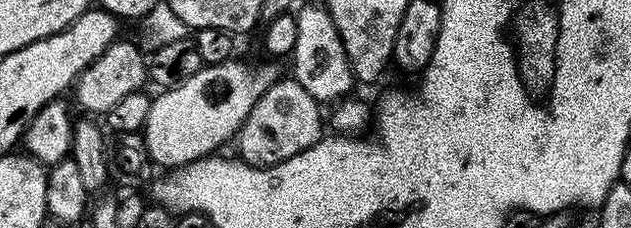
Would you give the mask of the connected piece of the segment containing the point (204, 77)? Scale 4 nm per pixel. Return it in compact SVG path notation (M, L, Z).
M235 61L204 65L203 69L189 76L185 84L177 84L152 97L149 120L145 120L141 133L155 166L174 168L186 166L188 162L198 162L201 158L214 155L218 146L225 145L230 138L232 141L238 135L241 124L245 124L249 112L253 112L257 100L277 80L277 73L271 66L250 66L247 62Z

